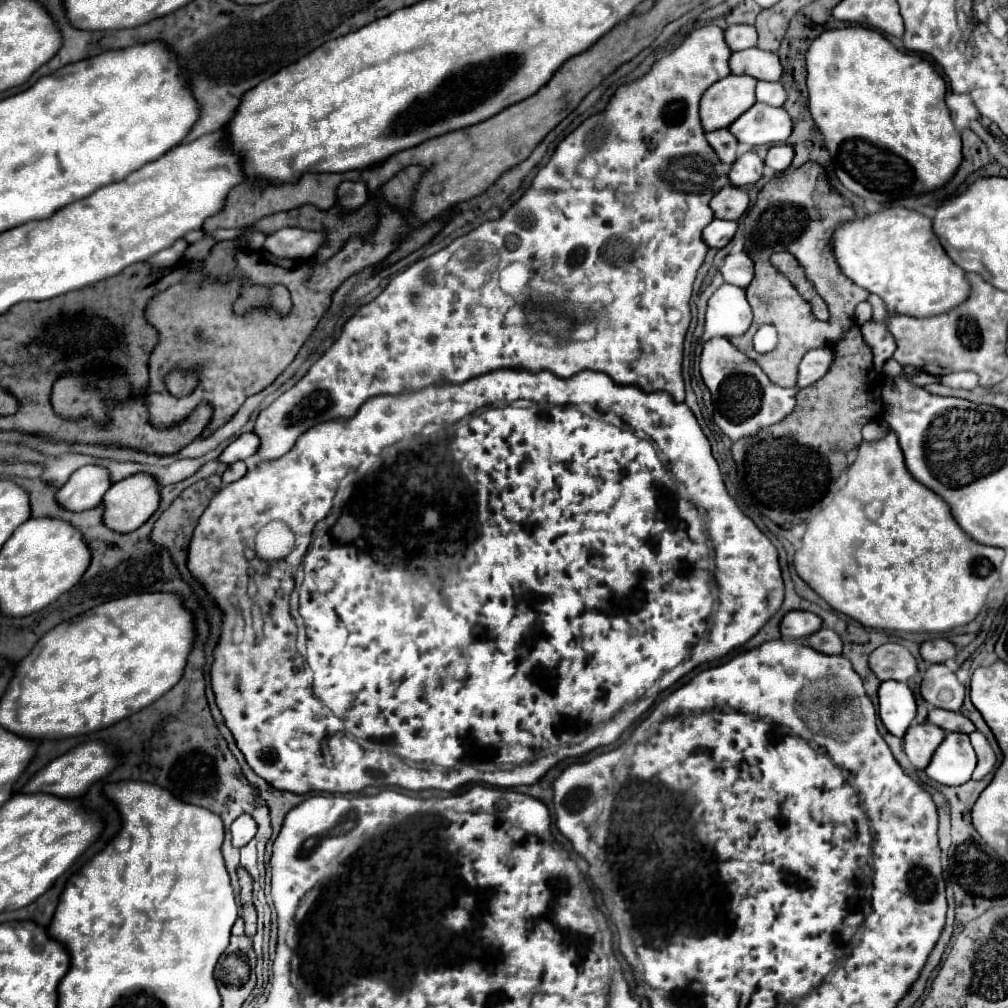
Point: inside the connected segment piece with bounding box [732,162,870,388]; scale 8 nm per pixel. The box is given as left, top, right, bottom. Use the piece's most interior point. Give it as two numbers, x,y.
801,205

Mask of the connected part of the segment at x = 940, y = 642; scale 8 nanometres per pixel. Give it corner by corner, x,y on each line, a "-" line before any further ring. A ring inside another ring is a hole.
936,638
936,640
930,640
930,642
924,642
920,646
920,654
924,660
928,662
946,662
950,658
956,658
956,646
946,640
946,638

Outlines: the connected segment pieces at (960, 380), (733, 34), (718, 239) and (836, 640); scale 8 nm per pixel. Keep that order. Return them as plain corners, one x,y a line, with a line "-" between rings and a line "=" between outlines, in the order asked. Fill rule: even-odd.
950,374
950,376
944,376
942,378
942,384
944,386
950,386
950,388
966,388
966,390
972,390
978,386
978,376
976,374
=
742,24
742,26
730,26
726,28
726,42
730,42
730,48
736,50
746,50
756,46
758,42
758,32
754,26
=
716,218
712,224
706,226
704,240
706,240
706,244
710,248
718,248
720,250
720,248
724,248
734,238
736,230
738,230
738,222
=
822,628
822,630
818,630
818,634
814,634
814,636
810,636
810,638
806,638
806,640
802,640
804,644
808,644
808,646
812,646
814,650
818,650
818,652
822,652
822,654
828,654
828,656
838,656
838,654
842,654
842,640
840,640
840,636
838,634
834,634
830,628

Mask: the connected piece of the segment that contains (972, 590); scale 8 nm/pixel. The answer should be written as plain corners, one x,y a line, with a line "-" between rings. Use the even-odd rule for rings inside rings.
888,434
886,438
878,442
862,442
855,452
855,461
848,470
848,484
839,487
839,484
830,484
826,498
816,506
817,514
808,522
806,534
802,538
800,548
794,552
794,568
798,576
820,596
824,598
836,612
842,612
854,620
858,620
866,628
878,628
878,630
898,630
898,632
946,632
964,624
970,624
980,610
986,606
988,592
992,590
994,582
1000,578
1000,564
1004,558
1002,548
984,546
980,542
974,542
954,520
950,506
930,488
920,484
910,476
904,464
904,454
898,446
898,440
894,434

